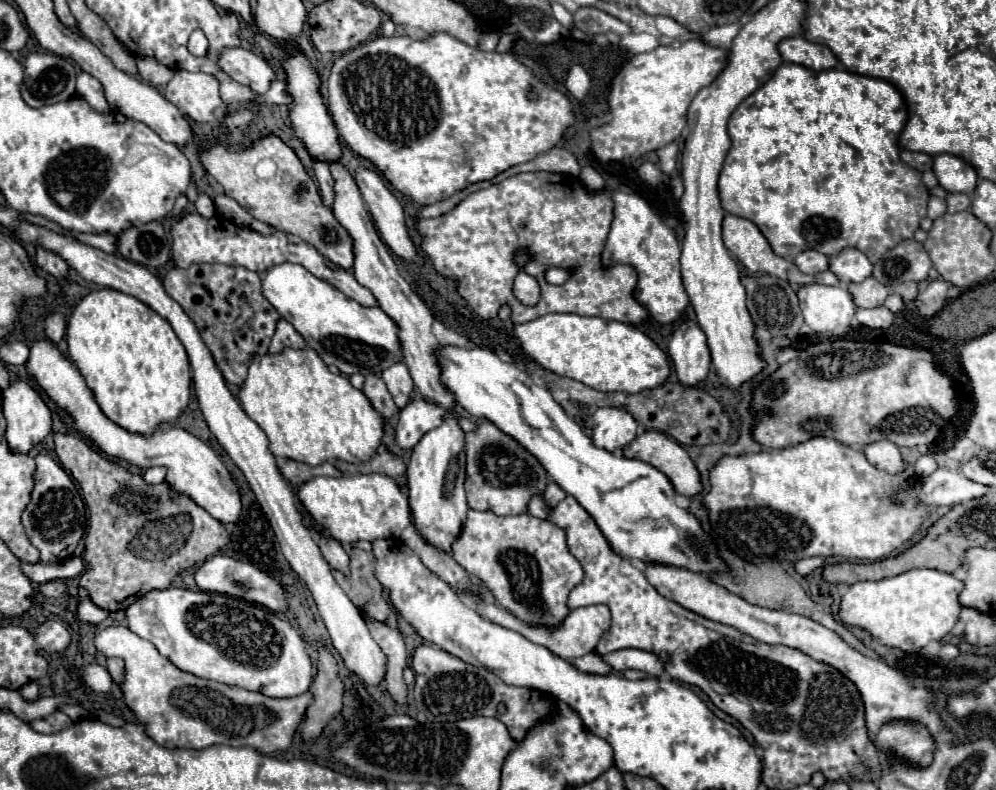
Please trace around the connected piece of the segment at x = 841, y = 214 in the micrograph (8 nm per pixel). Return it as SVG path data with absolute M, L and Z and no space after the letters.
M784 62L770 76L770 80L764 86L760 86L756 92L752 92L730 116L728 134L730 134L732 146L728 150L724 168L718 178L720 204L726 213L742 216L742 218L754 222L760 228L760 232L766 236L766 240L770 242L772 250L782 258L792 260L796 254L800 254L804 250L816 250L826 256L834 256L844 248L858 248L860 252L866 252L870 262L878 262L890 248L894 248L896 242L914 236L914 230L918 228L920 218L926 216L926 202L930 198L926 186L922 184L922 174L900 162L896 138L900 136L906 120L908 120L908 110L906 110L904 98L886 80L860 76L860 74L854 74L848 70L826 70L826 72L816 74L814 70L810 70L806 66Z

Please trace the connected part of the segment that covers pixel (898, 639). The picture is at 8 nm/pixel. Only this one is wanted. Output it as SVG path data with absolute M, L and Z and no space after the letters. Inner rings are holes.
M914 568L878 582L852 584L840 600L838 616L846 626L866 630L880 644L914 654L928 642L942 640L950 634L962 610L958 604L958 594L962 588L964 584L952 574L930 568Z

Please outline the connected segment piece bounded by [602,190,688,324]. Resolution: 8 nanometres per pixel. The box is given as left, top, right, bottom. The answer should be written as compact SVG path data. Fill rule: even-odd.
M610 190L610 198L614 202L614 220L606 238L606 246L602 252L602 264L628 264L638 274L638 284L634 288L634 298L644 306L658 322L670 324L674 322L684 308L688 306L688 296L680 276L680 244L676 240L674 230L666 228L660 216L650 208L650 204L638 196L628 192Z

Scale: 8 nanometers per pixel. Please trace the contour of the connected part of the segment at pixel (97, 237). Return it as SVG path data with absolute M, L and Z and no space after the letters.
M108 232L104 234L74 234L80 242L88 244L88 246L94 246L102 252L108 252L108 254L116 254L116 238Z

